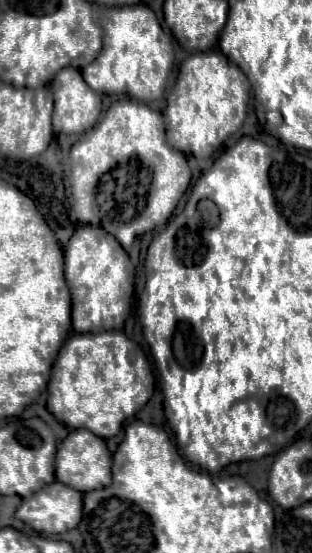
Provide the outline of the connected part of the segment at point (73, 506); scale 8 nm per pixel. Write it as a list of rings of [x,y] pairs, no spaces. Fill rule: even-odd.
[[[52,482],[24,500],[16,510],[16,518],[38,532],[62,534],[76,528],[82,518],[82,492],[62,486],[62,482]]]

